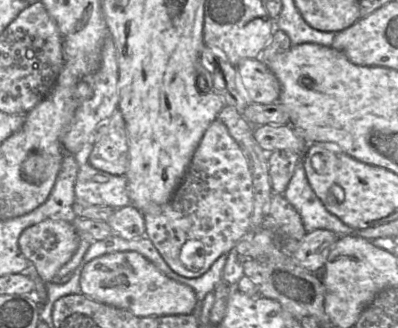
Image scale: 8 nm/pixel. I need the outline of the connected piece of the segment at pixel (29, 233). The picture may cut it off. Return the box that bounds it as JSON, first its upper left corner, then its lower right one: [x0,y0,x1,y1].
[18,220,80,284]

